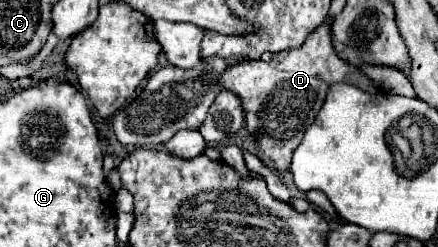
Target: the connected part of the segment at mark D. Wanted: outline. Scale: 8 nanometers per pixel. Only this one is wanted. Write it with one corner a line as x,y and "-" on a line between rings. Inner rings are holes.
330,18
314,30
316,32
310,34
300,48
272,54
270,62
238,62
226,68
220,76
220,86
240,98
248,132
256,138
260,152
272,160
280,176
288,172
292,152
298,148
306,128
316,118
326,100
326,92
334,82
346,82
372,94
380,90
364,72
358,72
358,68
352,68
336,56
330,44

